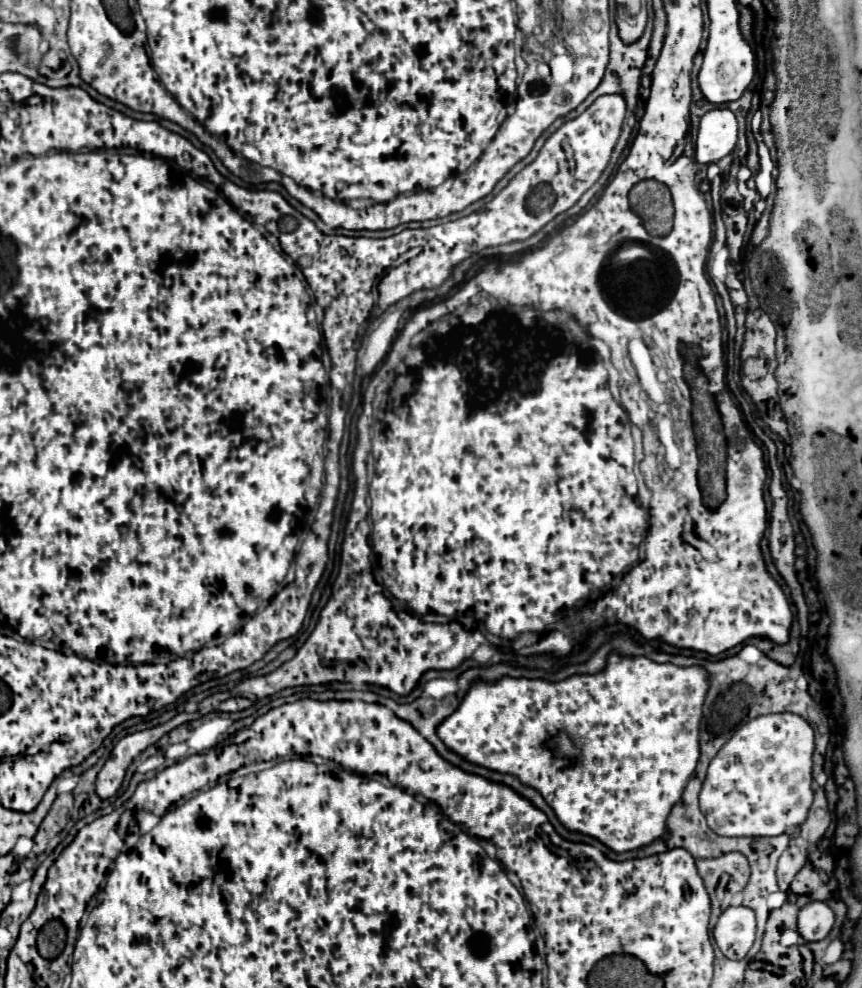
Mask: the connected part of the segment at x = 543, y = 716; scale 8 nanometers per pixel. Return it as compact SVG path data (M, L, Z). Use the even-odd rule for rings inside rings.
M613 653L603 673L573 675L559 683L511 677L495 683L477 681L437 733L451 751L467 761L515 775L521 783L535 787L569 831L587 833L623 853L669 837L667 815L681 799L699 759L699 721L707 687L709 675L703 667L659 665L647 657L631 659ZM551 737L556 741L556 754L547 747Z

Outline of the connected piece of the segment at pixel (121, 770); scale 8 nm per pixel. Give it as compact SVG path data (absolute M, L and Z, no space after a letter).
M159 725L159 727L153 727L153 729L145 729L145 731L123 737L113 747L109 759L105 761L103 769L99 771L99 775L95 779L95 793L101 799L107 799L107 797L115 795L117 789L121 787L121 783L123 783L125 771L131 765L133 757L137 753L141 753L143 749L147 749L149 745L157 743L165 733L167 733L167 729L163 725Z

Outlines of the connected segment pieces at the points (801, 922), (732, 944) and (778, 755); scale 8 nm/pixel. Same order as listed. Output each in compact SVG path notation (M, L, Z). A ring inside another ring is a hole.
M811 901L797 915L797 931L805 941L821 941L829 935L835 915L823 901Z
M729 907L721 913L713 939L727 959L743 959L755 941L755 913L747 907Z
M795 713L761 715L737 729L709 763L699 793L709 828L725 837L773 837L801 825L813 803L813 741L811 725Z

